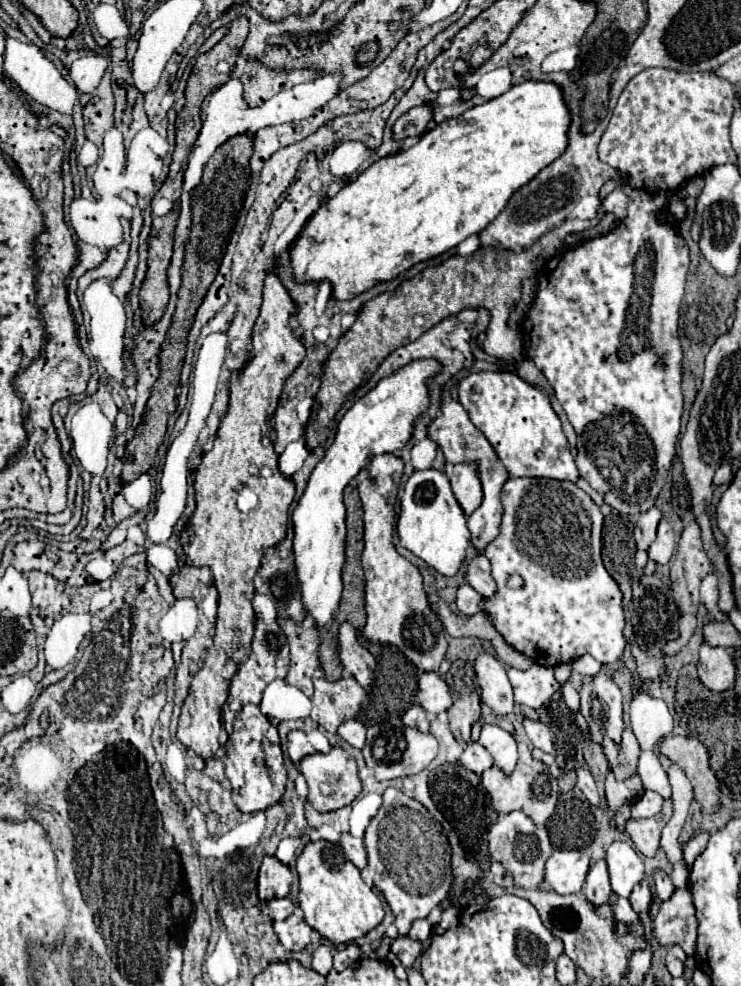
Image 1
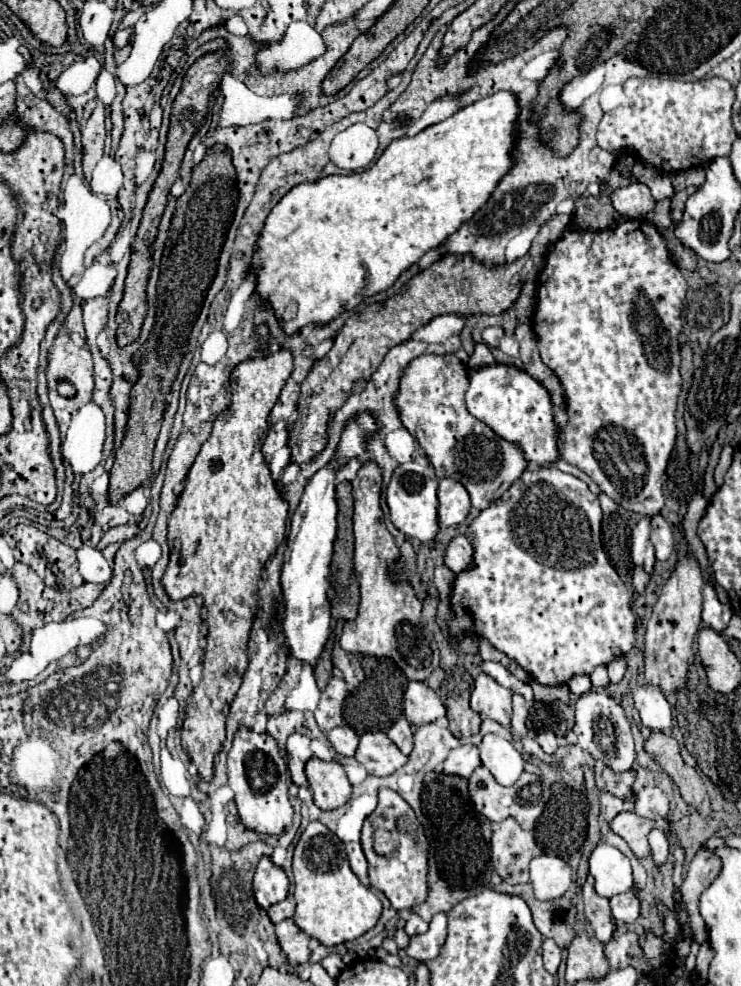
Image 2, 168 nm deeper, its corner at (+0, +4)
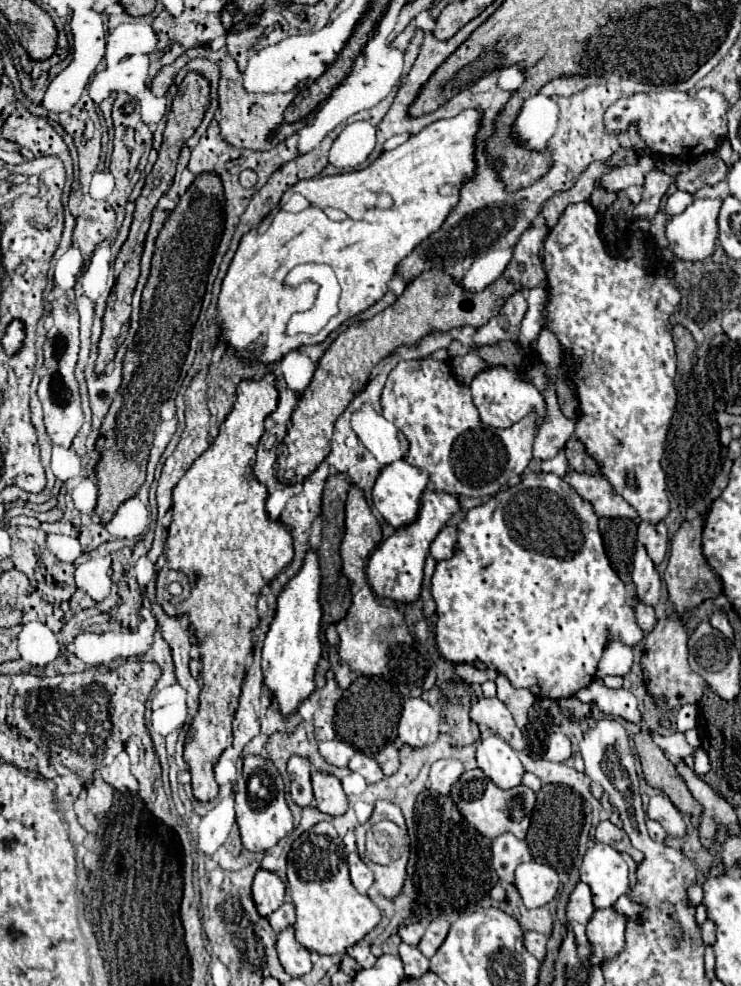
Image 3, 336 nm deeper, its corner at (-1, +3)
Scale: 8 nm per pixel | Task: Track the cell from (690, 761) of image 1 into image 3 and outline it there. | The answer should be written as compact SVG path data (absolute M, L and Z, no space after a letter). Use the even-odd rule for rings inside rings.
M646 729L640 731L638 735L634 735L634 747L642 761L642 771L644 771L648 785L664 791L682 813L700 817L702 805L692 797L692 793L686 787L686 781L678 775L676 765L652 741L652 735Z

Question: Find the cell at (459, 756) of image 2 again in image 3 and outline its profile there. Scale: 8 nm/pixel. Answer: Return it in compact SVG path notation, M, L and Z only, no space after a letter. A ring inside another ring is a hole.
M440 759L430 769L428 787L438 793L450 793L452 785L460 779L464 773L464 763L458 759Z

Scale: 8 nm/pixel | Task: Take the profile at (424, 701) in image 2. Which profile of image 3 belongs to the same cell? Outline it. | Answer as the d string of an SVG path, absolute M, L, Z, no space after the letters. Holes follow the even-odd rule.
M412 697L404 703L404 711L398 723L398 737L412 747L424 747L436 741L440 733L442 713L434 709L422 697Z

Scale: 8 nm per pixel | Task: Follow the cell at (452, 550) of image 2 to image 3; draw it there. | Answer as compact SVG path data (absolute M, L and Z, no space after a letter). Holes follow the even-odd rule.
M446 525L438 537L434 539L432 547L430 547L430 555L436 559L436 561L444 561L444 559L450 559L454 555L454 549L456 549L456 529Z

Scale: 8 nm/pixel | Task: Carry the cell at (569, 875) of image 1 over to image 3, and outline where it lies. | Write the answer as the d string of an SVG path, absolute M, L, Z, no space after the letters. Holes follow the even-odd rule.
M530 861L530 863L518 865L514 885L520 891L524 905L530 909L538 909L556 899L560 877L550 865Z

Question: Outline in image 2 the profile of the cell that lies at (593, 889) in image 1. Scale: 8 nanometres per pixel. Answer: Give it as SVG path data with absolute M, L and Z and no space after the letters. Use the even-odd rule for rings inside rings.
M589 876L583 884L583 902L585 902L585 918L589 922L589 930L593 932L595 940L599 944L605 944L611 940L613 932L617 926L611 922L611 912L609 912L609 900L601 898L595 888L593 888L593 878Z

